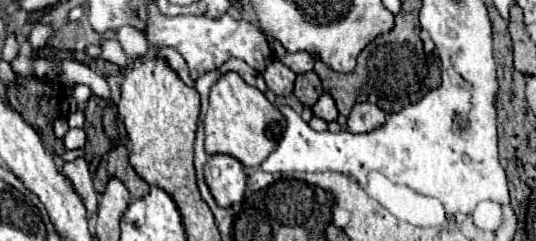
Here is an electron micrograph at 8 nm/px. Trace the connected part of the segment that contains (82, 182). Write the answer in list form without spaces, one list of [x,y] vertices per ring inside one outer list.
[[[76,158],[72,162],[66,162],[64,168],[62,168],[62,174],[72,182],[74,190],[82,196],[88,214],[94,214],[96,208],[98,208],[98,198],[96,198],[96,192],[94,192],[94,186],[92,186],[92,176],[90,176],[86,160]]]

